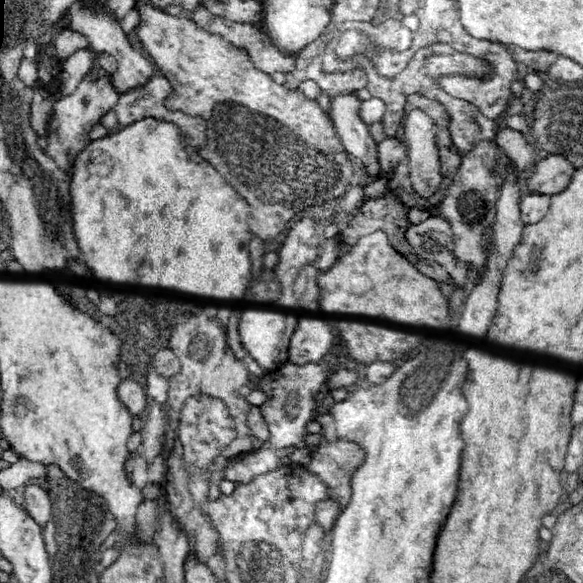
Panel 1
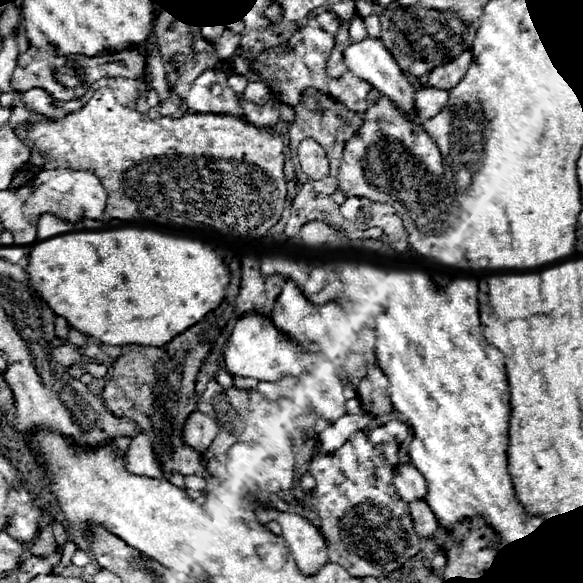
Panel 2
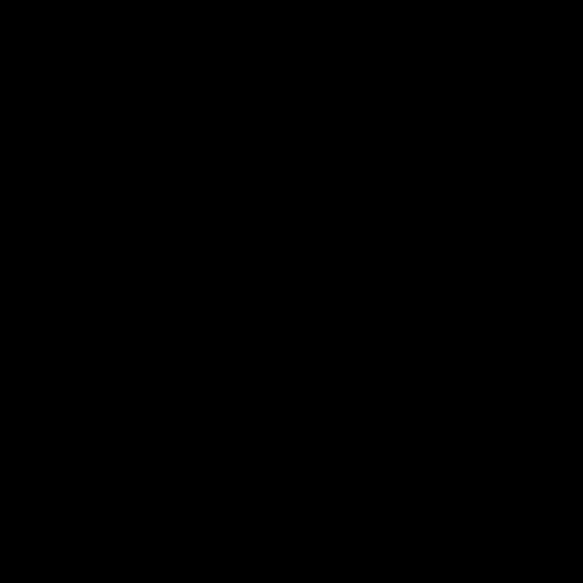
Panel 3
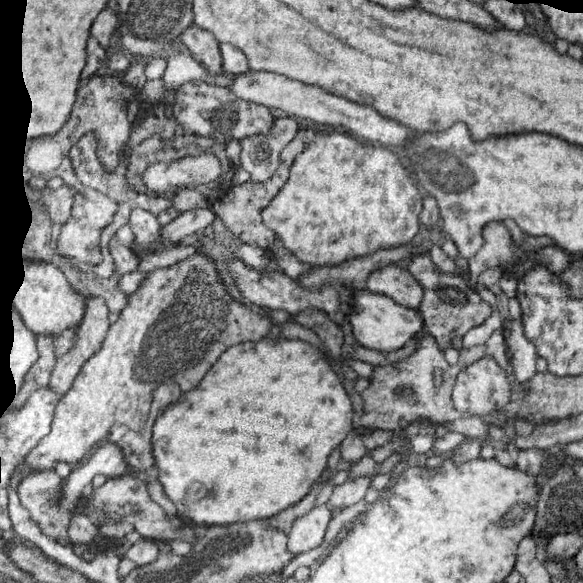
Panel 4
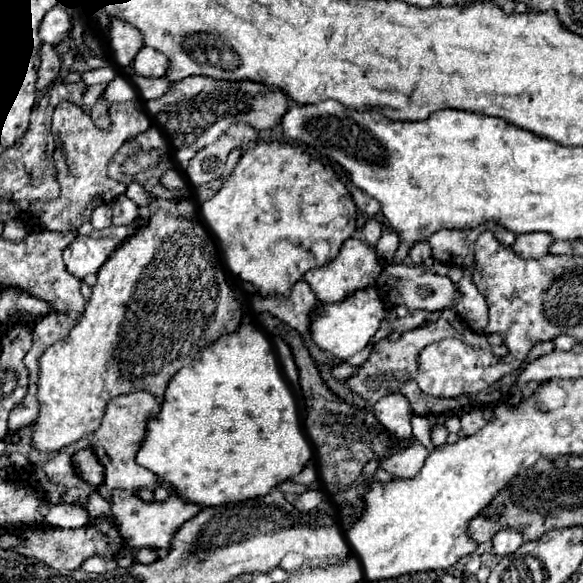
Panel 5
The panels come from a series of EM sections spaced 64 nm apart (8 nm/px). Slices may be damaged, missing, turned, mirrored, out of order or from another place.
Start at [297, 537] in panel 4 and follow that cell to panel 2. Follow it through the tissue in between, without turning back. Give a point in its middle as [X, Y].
[65, 355]

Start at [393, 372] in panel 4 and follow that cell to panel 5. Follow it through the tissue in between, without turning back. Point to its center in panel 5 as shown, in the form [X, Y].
[393, 366]

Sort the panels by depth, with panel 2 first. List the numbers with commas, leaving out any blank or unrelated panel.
2, 5, 1, 4

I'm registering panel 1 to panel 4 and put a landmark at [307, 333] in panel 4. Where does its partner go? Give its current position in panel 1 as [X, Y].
[256, 281]

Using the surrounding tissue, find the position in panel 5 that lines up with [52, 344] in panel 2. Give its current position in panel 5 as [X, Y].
[298, 504]

